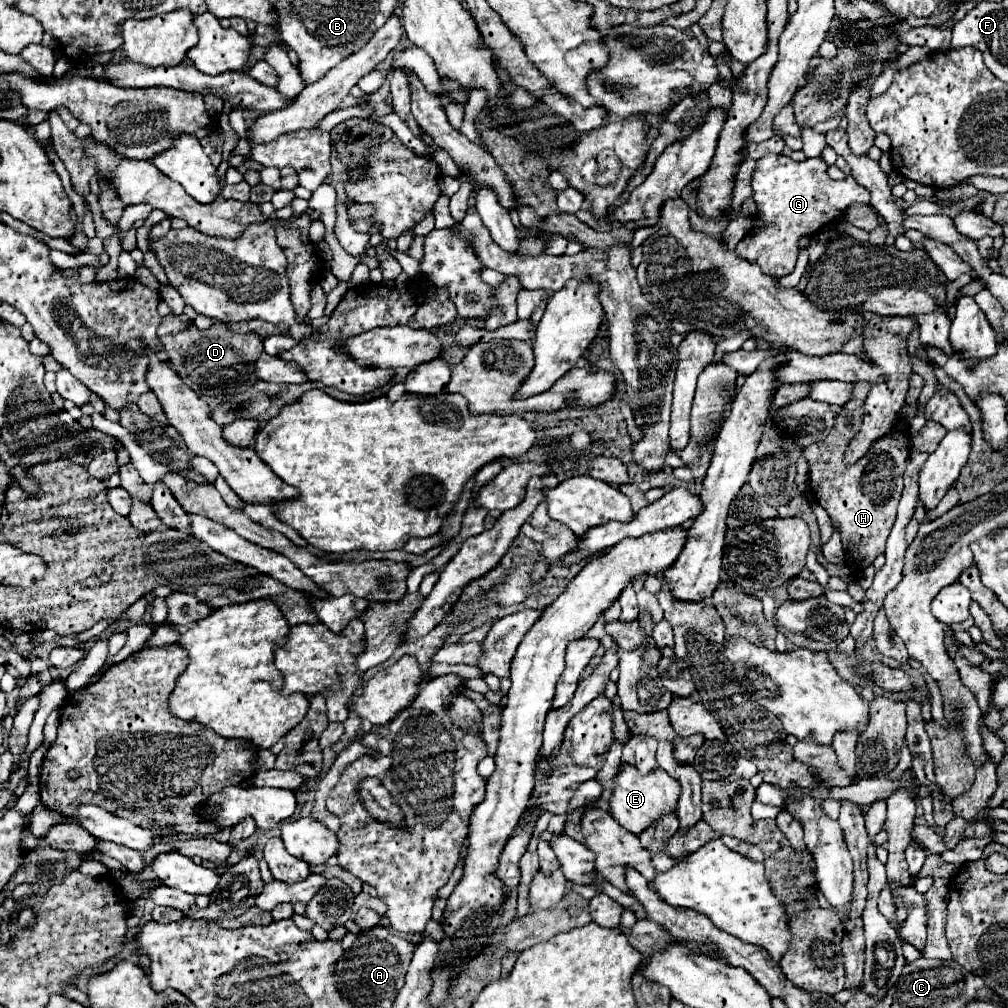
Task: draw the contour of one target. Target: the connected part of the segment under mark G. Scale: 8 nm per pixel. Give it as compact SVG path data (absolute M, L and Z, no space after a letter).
M769 154L757 160L753 172L753 200L759 206L749 234L737 244L739 256L761 266L769 276L781 278L793 272L797 262L797 240L801 236L815 234L821 226L833 224L845 214L849 204L869 204L867 190L855 182L853 176L843 180L831 180L827 176L828 165L821 157L795 162L783 154Z

